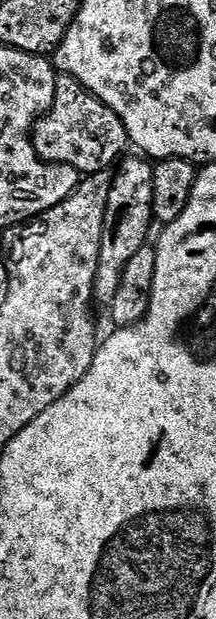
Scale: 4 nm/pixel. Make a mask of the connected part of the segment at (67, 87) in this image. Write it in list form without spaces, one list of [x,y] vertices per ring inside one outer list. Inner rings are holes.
[[[62,73],[55,76],[53,106],[35,122],[31,140],[33,149],[37,149],[47,163],[73,165],[73,169],[77,169],[83,177],[114,168],[124,158],[128,150],[126,147],[129,147],[127,130],[121,117],[117,117],[109,105],[85,89],[81,81]]]

